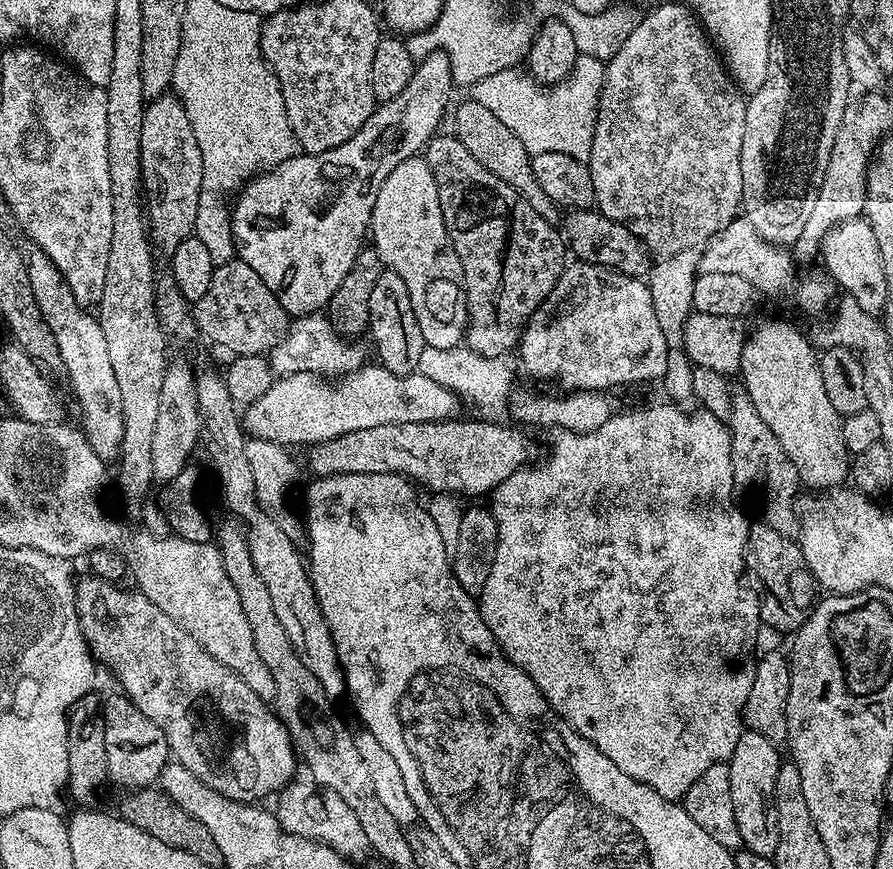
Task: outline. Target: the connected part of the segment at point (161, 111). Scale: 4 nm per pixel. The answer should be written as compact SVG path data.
M163 94L147 101L142 118L140 158L146 228L155 251L168 258L178 242L195 233L204 187L204 167L198 138L194 138L190 120L186 118L180 99L174 94Z

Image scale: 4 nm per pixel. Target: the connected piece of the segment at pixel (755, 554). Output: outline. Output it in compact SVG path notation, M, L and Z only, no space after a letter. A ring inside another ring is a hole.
M753 523L748 529L748 537L744 543L744 566L749 577L752 576L755 587L758 589L760 597L760 622L766 629L773 628L776 632L795 633L796 629L804 625L805 619L809 612L812 611L817 603L818 585L812 576L812 571L806 566L806 562L802 558L802 550L799 543L791 536L783 536L778 534L778 530L774 530L766 523Z

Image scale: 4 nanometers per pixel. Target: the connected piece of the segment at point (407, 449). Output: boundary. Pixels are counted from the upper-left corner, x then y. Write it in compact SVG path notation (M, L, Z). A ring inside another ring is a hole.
M488 418L460 419L386 424L347 432L311 445L307 449L308 468L316 478L397 472L417 485L433 488L433 493L455 494L460 498L491 493L527 461L524 459L531 454L532 444L519 432L519 427L492 424L496 422Z

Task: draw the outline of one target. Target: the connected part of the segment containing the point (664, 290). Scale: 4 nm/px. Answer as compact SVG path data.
M687 3L662 4L653 12L644 12L641 15L630 36L620 44L615 54L606 61L604 69L604 84L601 86L600 100L597 102L596 125L593 130L593 144L590 146L589 156L586 159L588 173L594 186L595 207L606 218L618 222L629 228L640 240L650 257L650 275L646 283L652 301L654 302L654 314L658 318L658 326L664 331L664 349L662 352L662 380L664 376L664 392L669 401L678 408L687 409L694 400L694 380L692 369L694 367L688 355L684 352L684 323L692 315L692 299L694 298L694 286L700 266L700 254L704 251L709 240L722 231L731 220L737 219L742 205L742 134L746 134L746 103L745 93L736 87L736 81L728 74L727 67L722 63L713 41L709 40L703 24L696 19L696 13L688 7Z

